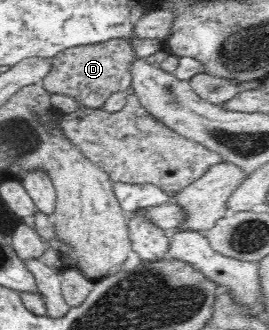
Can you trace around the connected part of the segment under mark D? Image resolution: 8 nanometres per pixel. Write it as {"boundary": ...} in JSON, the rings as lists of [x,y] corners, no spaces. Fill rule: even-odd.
{"boundary":[[[123,39],[71,47],[50,59],[51,69],[41,85],[51,94],[74,97],[81,107],[101,108],[108,97],[130,86],[132,80],[129,67],[137,58],[131,44]]]}

